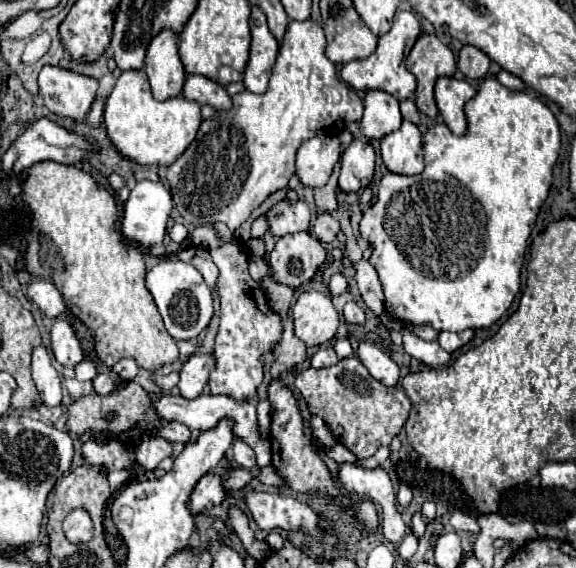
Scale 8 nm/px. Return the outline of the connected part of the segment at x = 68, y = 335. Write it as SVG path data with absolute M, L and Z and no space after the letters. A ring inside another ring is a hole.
M57 320L51 330L51 348L57 362L65 368L75 368L85 356L81 344L67 320Z

